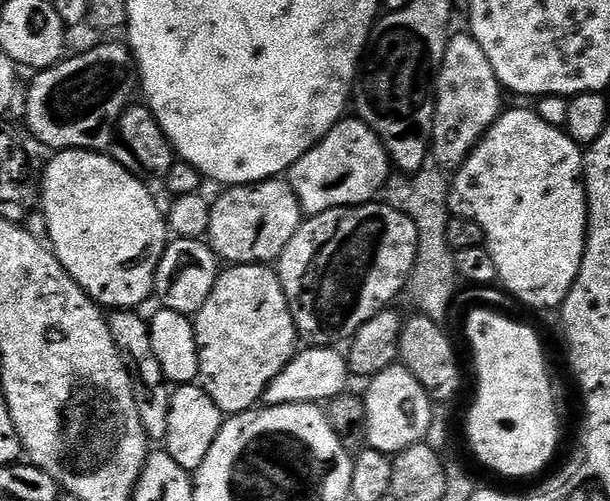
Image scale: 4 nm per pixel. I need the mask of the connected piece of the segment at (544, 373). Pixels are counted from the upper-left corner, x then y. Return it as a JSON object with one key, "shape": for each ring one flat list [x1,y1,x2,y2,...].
{"shape":[[476,309,468,317,468,341,472,344,472,357,476,360,476,402,468,413,468,441,472,444,472,453,488,469,501,473,504,477,532,477,540,473,552,461,556,448,560,445,560,417,556,414,556,397,552,394,552,377,548,374,548,365,544,362,544,349,540,346,540,337,528,325,520,321,511,321,500,313,491,313,488,309]]}

